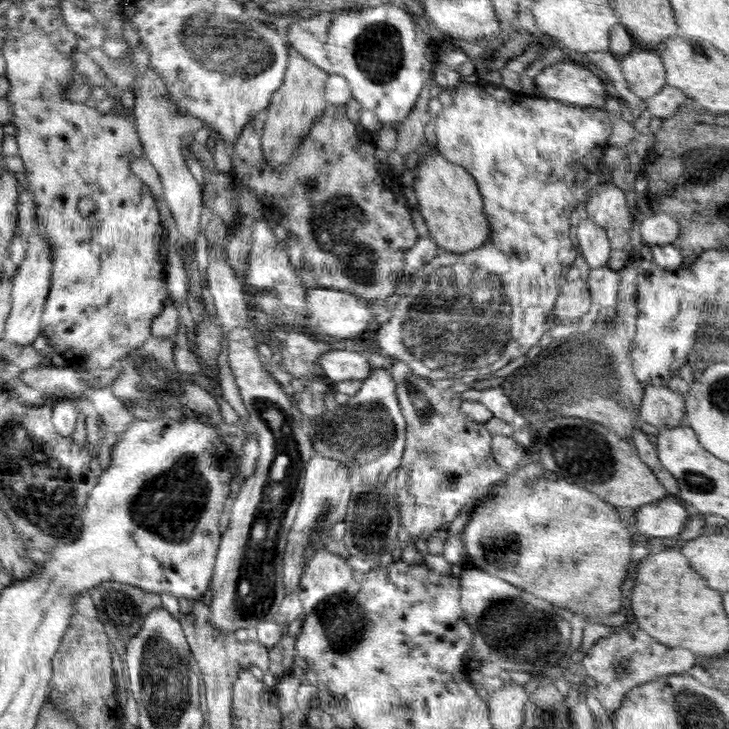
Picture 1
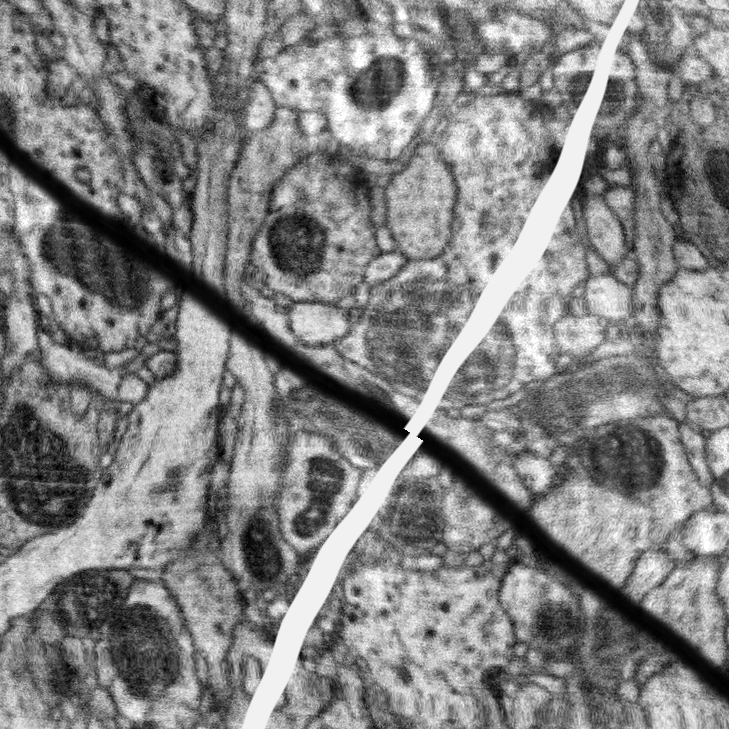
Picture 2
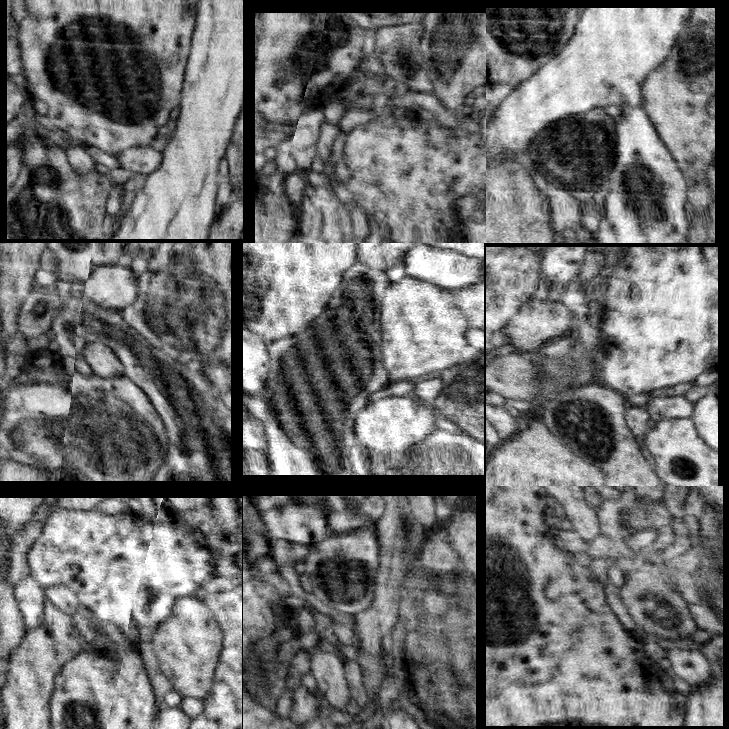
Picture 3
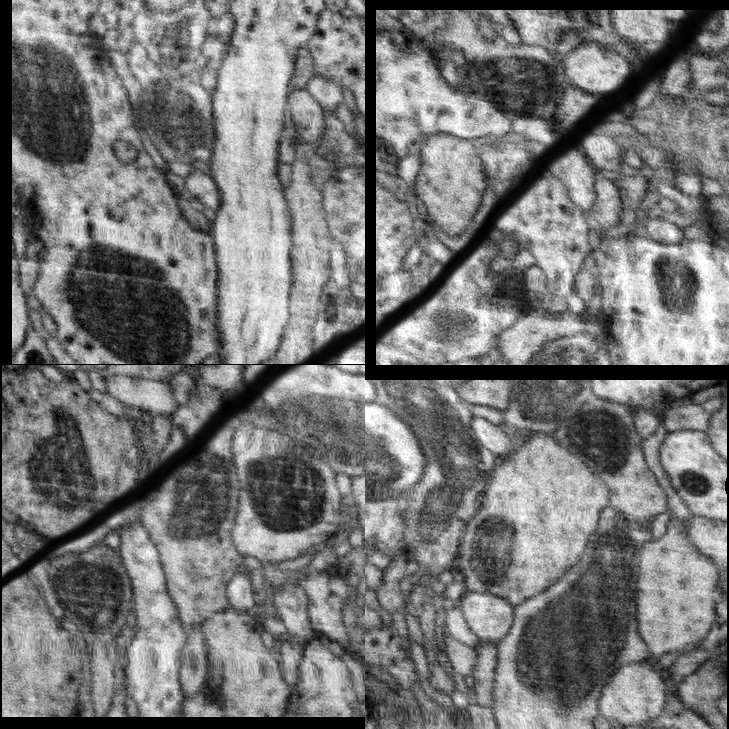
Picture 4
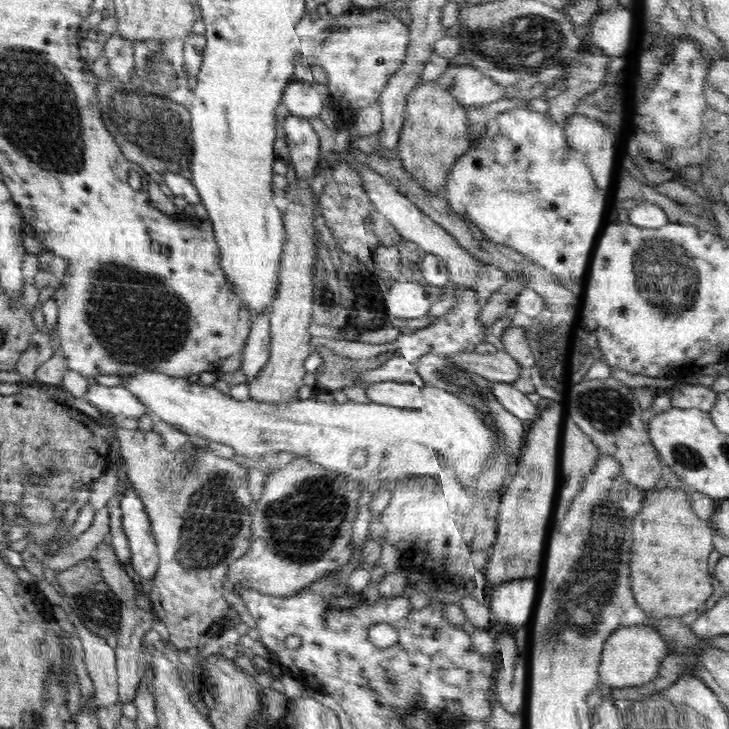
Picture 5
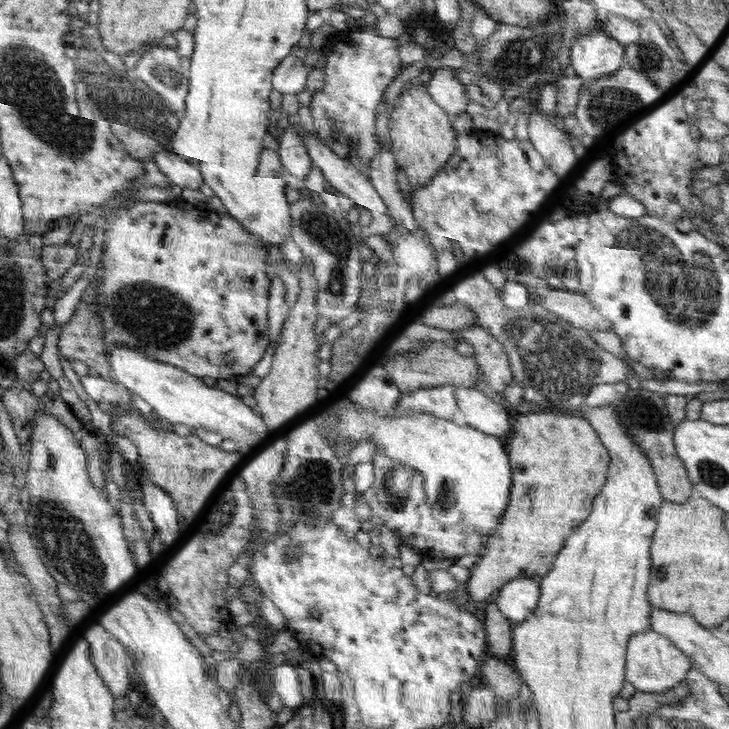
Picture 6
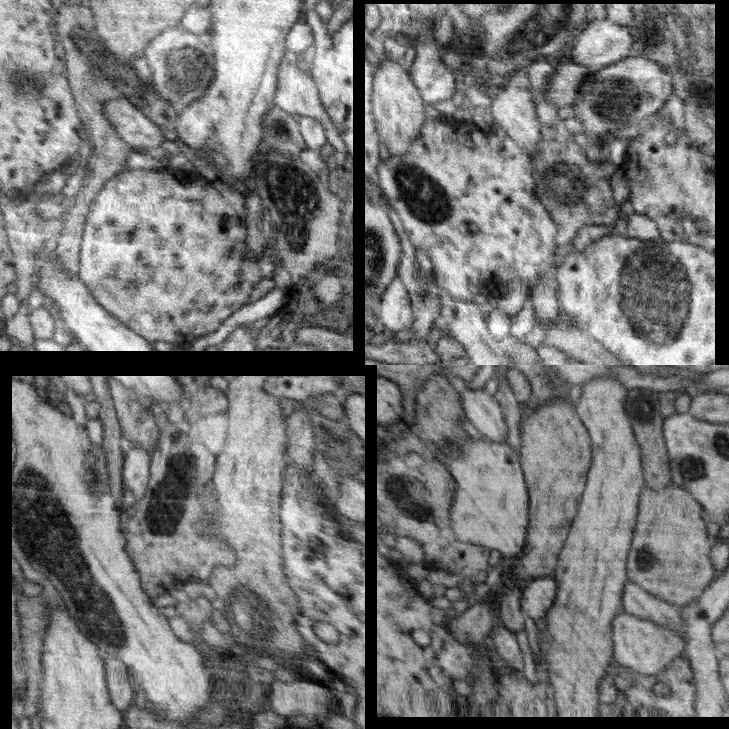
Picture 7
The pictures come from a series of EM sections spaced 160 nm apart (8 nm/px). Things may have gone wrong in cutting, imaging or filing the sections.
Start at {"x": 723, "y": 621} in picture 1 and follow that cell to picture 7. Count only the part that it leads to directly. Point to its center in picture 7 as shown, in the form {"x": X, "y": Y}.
{"x": 668, "y": 556}

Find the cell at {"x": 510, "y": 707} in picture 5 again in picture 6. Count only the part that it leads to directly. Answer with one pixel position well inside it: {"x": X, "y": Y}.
{"x": 498, "y": 629}

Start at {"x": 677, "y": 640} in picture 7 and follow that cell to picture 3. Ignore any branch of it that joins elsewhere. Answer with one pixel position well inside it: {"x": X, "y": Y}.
{"x": 391, "y": 425}

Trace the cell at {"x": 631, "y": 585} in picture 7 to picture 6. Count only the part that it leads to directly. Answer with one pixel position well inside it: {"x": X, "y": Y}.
{"x": 718, "y": 662}

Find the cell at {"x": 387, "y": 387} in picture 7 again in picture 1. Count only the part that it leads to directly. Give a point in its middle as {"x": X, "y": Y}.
{"x": 342, "y": 366}

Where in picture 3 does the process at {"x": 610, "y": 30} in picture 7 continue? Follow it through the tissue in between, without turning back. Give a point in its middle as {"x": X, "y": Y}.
{"x": 303, "y": 524}

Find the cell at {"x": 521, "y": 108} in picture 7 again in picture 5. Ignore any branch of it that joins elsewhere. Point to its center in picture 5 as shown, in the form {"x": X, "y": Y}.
{"x": 590, "y": 137}

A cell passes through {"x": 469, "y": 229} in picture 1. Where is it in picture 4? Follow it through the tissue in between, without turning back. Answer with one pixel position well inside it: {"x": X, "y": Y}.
{"x": 452, "y": 182}

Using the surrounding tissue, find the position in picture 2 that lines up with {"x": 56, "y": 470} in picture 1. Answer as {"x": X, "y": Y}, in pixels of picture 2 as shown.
{"x": 71, "y": 473}

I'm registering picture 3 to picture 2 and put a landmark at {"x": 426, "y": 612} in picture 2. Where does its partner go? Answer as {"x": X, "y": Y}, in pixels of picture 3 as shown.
{"x": 406, "y": 142}

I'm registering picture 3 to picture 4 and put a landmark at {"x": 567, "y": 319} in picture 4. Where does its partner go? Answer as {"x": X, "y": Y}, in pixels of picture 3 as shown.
{"x": 556, "y": 315}

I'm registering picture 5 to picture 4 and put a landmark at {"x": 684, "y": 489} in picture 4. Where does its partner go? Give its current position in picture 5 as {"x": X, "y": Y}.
{"x": 678, "y": 463}

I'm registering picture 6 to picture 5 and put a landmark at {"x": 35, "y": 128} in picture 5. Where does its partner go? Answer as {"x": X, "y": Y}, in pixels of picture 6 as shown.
{"x": 51, "y": 122}

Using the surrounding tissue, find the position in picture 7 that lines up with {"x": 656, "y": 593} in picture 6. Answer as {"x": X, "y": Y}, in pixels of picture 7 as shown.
{"x": 639, "y": 584}

